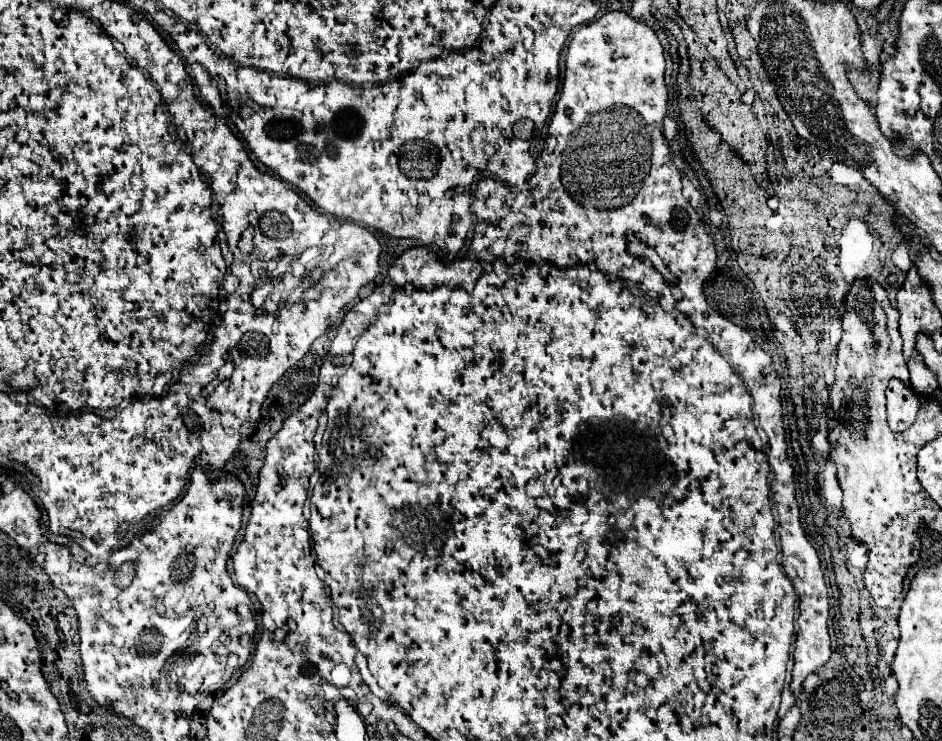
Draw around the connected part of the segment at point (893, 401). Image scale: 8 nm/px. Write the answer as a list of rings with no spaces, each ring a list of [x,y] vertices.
[[[891,379],[887,387],[887,421],[893,431],[905,431],[913,425],[919,411],[919,395],[911,385]]]

